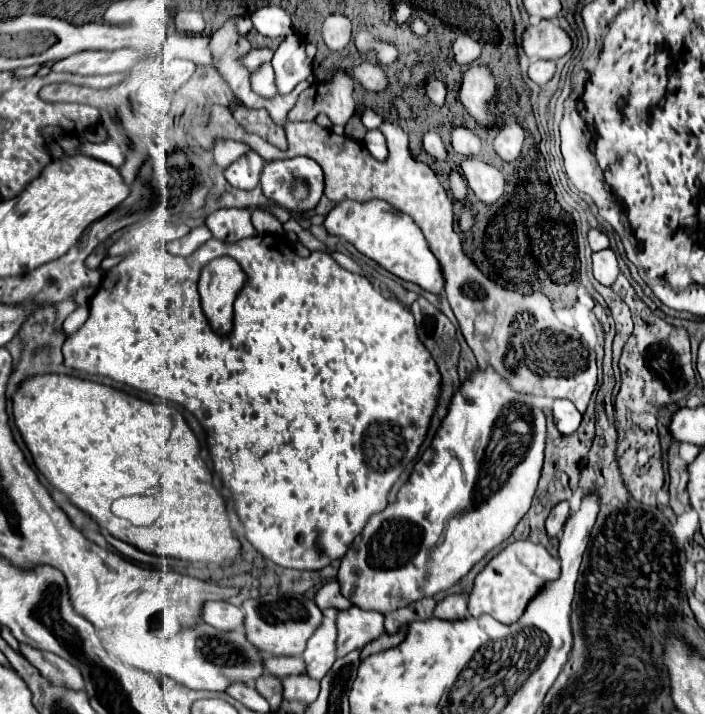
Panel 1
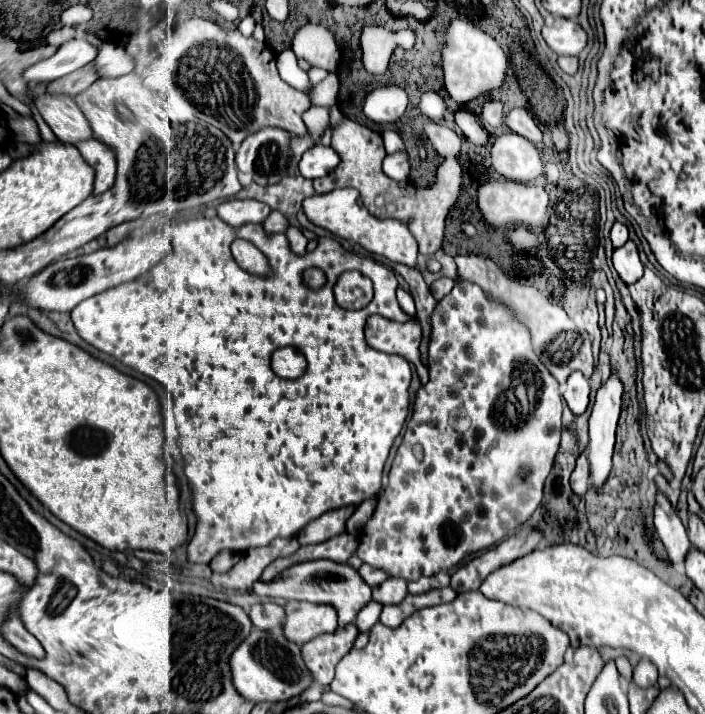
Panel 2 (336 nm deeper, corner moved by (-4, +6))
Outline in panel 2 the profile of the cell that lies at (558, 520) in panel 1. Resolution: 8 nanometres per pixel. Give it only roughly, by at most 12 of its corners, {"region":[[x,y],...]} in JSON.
{"region":[[586,452],[578,456],[572,472],[572,488],[582,494],[590,486],[588,458]]}

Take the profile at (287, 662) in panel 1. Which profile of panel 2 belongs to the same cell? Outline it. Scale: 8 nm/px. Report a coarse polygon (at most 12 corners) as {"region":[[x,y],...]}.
{"region":[[356,624],[338,626],[302,646],[318,684],[328,686],[334,668],[358,636]]}

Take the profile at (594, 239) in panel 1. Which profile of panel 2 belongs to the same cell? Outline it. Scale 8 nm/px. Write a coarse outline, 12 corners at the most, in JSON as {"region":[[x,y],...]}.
{"region":[[616,222],[610,238],[614,248],[620,248],[628,240],[628,228]]}

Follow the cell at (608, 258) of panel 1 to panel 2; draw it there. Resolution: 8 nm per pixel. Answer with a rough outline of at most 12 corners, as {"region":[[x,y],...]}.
{"region":[[632,240],[614,250],[612,262],[626,284],[640,280],[644,264]]}

